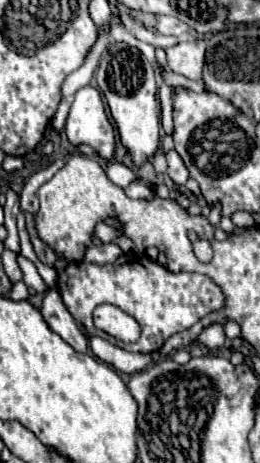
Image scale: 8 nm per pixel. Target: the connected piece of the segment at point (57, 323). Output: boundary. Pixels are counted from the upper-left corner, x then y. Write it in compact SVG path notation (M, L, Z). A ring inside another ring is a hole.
M49 289L43 297L41 303L41 315L45 319L45 323L49 325L49 329L53 333L57 333L63 341L67 341L75 351L85 353L87 351L87 337L85 333L79 329L79 325L75 323L73 315L67 311L61 293L57 289Z

